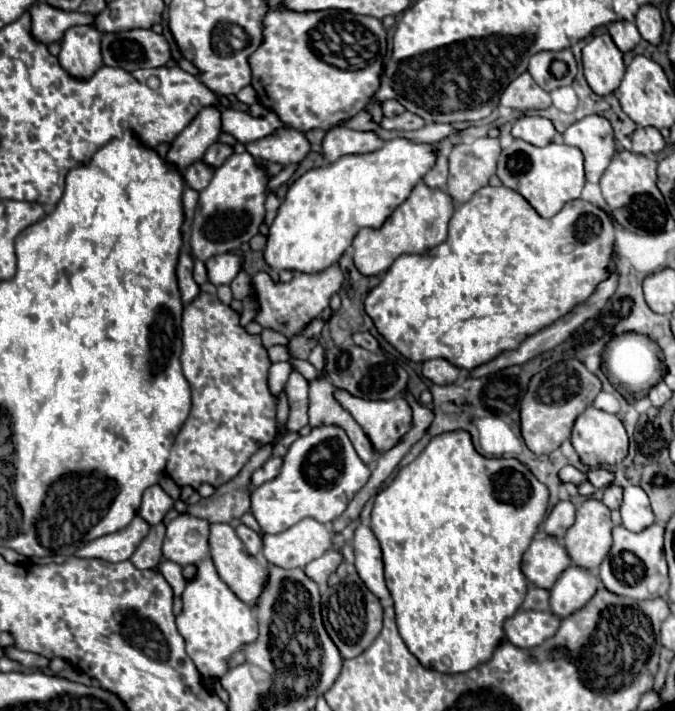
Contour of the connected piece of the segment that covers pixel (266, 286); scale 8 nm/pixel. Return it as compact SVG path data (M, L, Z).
M331 266L317 274L295 274L291 282L275 282L267 272L257 272L251 278L251 286L255 292L255 298L259 302L259 310L255 316L255 322L259 322L263 328L271 328L287 338L293 338L301 332L305 332L307 324L323 314L323 310L329 306L329 298L341 288L343 274L339 266Z

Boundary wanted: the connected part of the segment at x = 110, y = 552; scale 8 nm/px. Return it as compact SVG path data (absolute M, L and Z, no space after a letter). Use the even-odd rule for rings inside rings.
M135 516L127 528L87 542L75 552L75 556L101 558L107 562L123 562L131 558L131 554L135 552L135 548L139 546L139 542L145 538L147 532L149 532L149 524L141 516Z

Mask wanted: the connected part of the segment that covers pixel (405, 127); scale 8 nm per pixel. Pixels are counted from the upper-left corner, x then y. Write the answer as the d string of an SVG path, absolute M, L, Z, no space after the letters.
M403 112L399 116L393 116L393 118L383 118L381 120L381 128L385 130L403 130L403 132L409 132L409 130L417 130L421 128L425 122L421 116L413 114L413 112Z

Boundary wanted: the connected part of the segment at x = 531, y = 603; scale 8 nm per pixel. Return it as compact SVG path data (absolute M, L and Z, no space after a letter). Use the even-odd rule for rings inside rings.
M529 584L527 596L525 596L521 608L523 610L549 610L549 592Z

